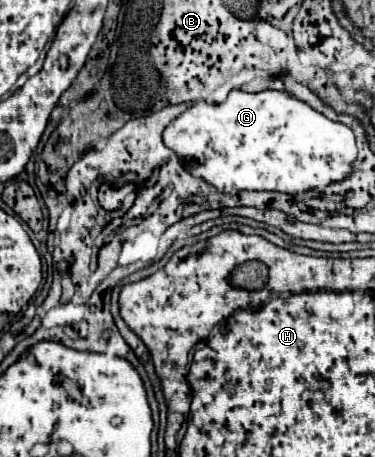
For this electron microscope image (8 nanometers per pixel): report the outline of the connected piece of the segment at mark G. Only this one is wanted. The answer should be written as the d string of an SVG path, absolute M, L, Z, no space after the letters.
M232 90L228 98L218 106L202 100L194 102L192 108L188 108L164 130L164 144L178 154L178 158L186 164L192 176L200 176L220 192L278 190L288 194L300 194L310 188L324 188L332 182L344 180L344 176L350 174L350 164L356 160L358 154L354 132L348 126L330 122L308 104L296 100L286 92L274 90L260 94Z

